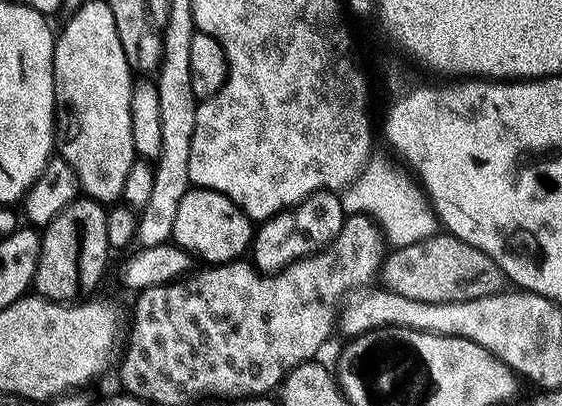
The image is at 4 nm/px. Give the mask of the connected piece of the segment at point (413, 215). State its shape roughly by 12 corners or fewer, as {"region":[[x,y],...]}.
{"region":[[372,159],[342,193],[388,245],[436,235],[435,210],[398,163]]}

